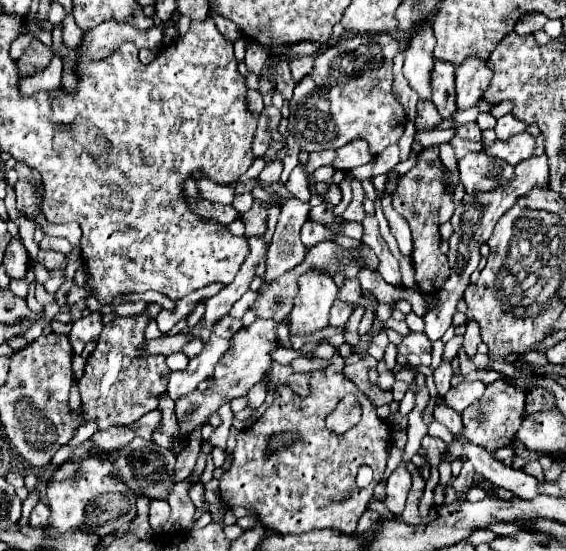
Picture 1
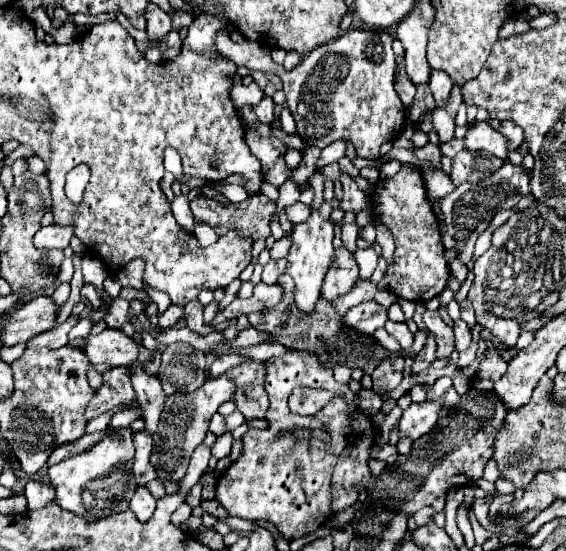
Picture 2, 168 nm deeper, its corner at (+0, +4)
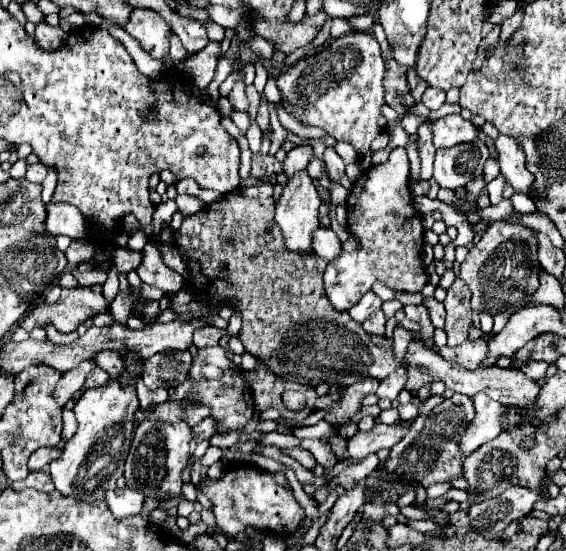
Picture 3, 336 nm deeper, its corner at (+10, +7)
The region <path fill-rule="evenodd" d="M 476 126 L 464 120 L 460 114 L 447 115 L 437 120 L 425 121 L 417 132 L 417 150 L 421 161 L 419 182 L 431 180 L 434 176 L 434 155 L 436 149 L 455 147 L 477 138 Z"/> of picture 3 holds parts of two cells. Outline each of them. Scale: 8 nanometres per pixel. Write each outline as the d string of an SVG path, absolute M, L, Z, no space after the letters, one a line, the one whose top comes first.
M460 114L430 121L430 135L436 149L469 143L477 138L477 131L473 122L464 120Z
M425 121L418 129L416 134L418 136L417 150L421 161L421 172L419 172L419 182L424 180L431 180L434 176L434 155L436 148L433 145L432 137L430 135L430 121Z

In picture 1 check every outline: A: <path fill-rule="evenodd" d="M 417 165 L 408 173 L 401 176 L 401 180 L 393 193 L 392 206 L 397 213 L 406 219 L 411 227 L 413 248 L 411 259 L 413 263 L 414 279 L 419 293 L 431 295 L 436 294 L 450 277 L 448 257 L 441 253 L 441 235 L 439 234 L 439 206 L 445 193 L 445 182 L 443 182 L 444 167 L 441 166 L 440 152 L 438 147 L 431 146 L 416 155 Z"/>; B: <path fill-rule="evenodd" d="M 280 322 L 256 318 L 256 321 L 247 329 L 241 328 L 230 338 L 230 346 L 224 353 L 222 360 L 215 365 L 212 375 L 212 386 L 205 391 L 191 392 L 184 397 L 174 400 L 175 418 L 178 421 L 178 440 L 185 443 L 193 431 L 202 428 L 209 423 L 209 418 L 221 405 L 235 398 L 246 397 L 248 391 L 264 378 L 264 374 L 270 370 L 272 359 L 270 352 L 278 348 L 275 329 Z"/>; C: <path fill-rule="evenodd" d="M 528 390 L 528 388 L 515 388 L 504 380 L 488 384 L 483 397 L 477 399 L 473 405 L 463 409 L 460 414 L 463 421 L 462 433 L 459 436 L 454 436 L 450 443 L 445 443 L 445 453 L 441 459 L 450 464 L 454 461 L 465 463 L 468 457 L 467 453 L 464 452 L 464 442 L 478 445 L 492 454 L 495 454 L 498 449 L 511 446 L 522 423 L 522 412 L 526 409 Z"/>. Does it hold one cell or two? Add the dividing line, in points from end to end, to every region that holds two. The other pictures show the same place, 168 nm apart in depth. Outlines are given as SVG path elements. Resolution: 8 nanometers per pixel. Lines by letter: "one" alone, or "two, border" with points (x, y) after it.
A: one
B: one
C: one

